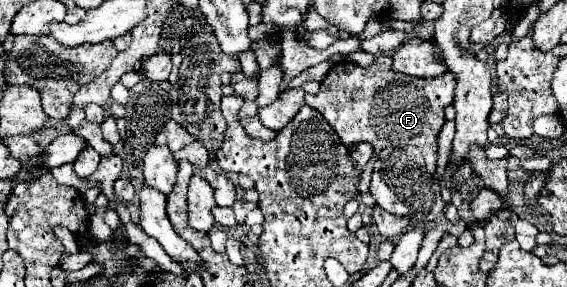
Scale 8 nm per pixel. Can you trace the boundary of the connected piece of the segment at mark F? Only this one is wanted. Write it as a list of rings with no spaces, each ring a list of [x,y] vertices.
[[[383,53],[383,55],[377,55],[373,65],[369,67],[361,67],[349,61],[333,65],[321,83],[321,91],[317,95],[305,95],[305,101],[309,107],[317,109],[325,117],[325,121],[335,129],[343,145],[367,142],[371,145],[379,145],[379,151],[383,147],[415,145],[423,151],[425,167],[433,175],[437,167],[438,156],[438,146],[435,141],[445,121],[443,109],[449,103],[453,103],[453,89],[455,89],[455,75],[451,71],[443,73],[441,77],[433,77],[433,79],[417,79],[417,77],[401,75],[391,69],[391,53]]]

